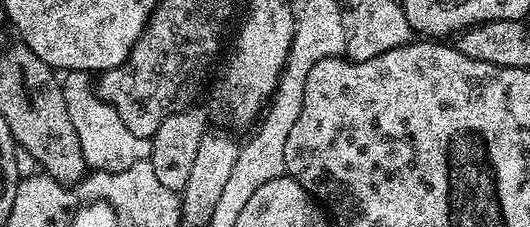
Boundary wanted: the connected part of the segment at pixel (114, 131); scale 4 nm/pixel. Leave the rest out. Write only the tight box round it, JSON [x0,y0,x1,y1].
[62,71,151,173]

